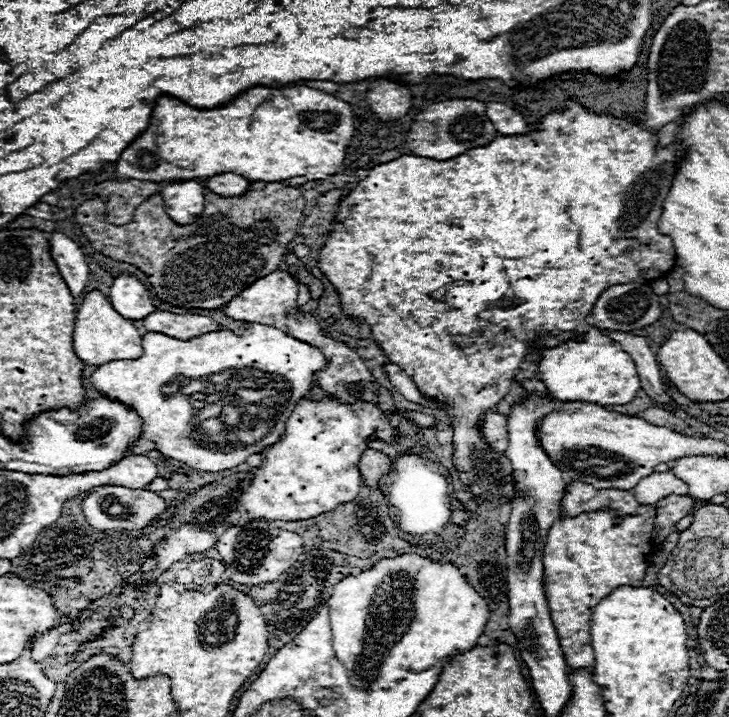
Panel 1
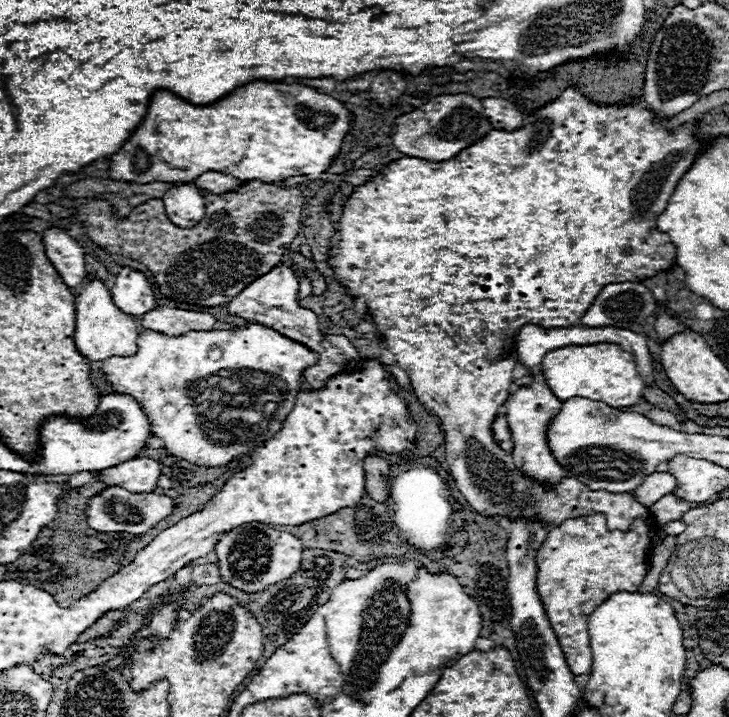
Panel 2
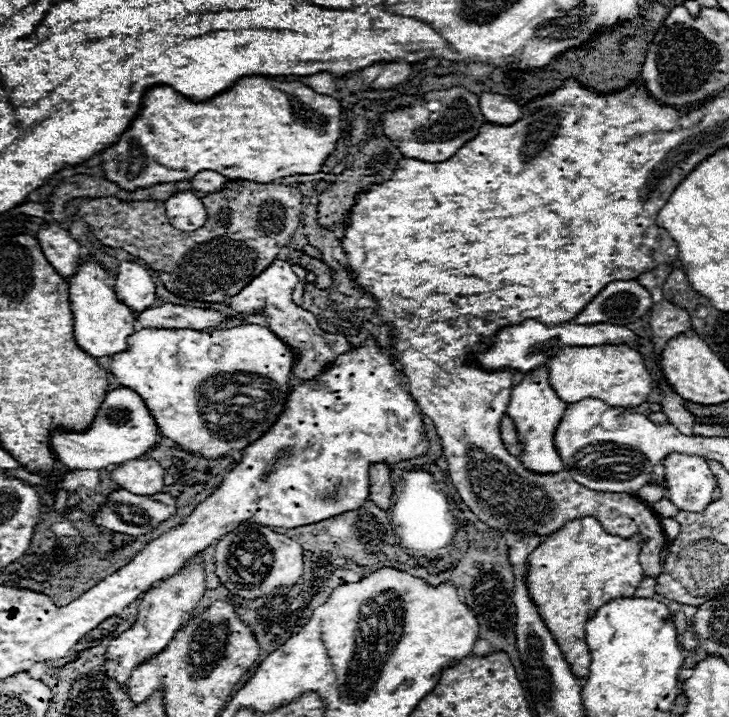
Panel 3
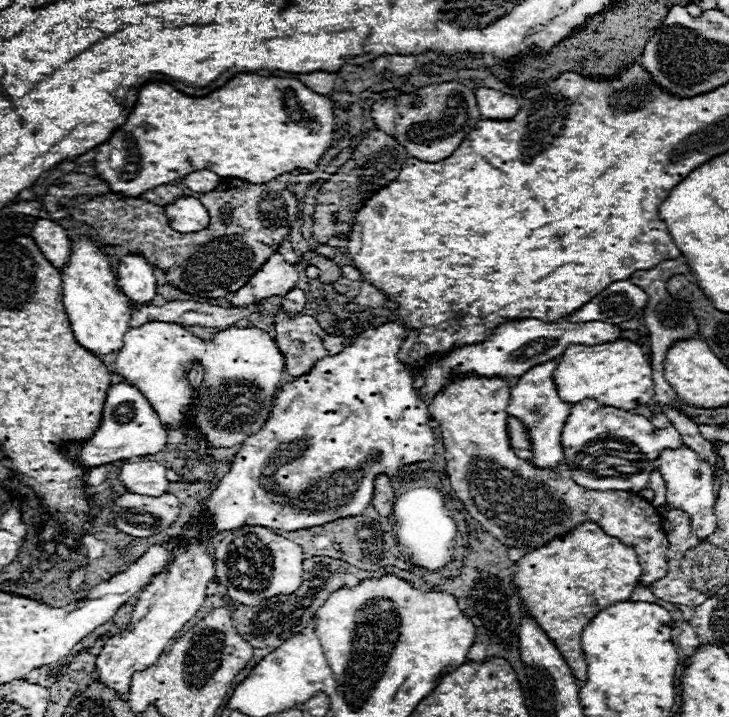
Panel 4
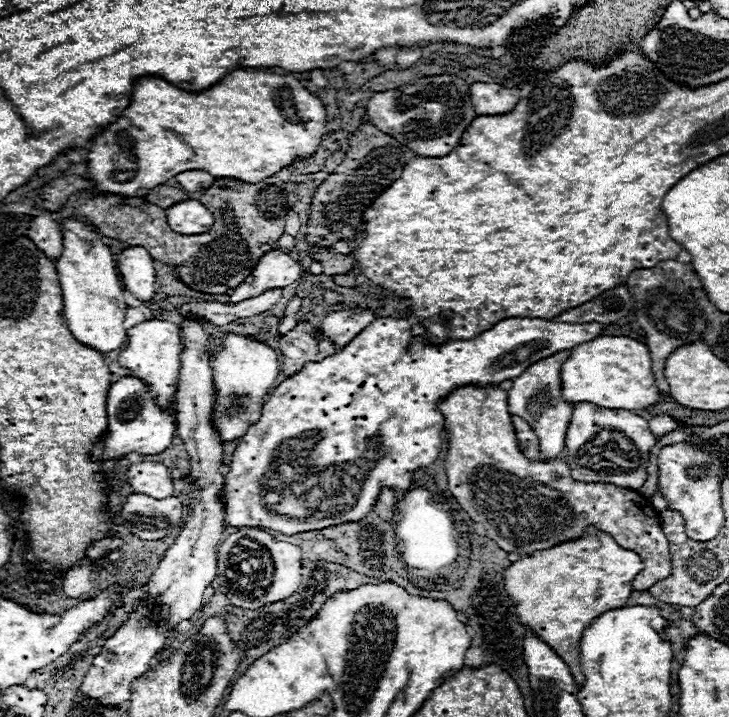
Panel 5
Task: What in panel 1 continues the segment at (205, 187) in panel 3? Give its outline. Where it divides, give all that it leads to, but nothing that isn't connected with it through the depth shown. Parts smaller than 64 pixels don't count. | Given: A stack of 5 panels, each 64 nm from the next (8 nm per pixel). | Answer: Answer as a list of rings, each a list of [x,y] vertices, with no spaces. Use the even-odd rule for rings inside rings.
[[[226,172],[226,174],[216,174],[212,178],[206,178],[202,180],[202,184],[216,194],[244,194],[250,182],[242,176]]]

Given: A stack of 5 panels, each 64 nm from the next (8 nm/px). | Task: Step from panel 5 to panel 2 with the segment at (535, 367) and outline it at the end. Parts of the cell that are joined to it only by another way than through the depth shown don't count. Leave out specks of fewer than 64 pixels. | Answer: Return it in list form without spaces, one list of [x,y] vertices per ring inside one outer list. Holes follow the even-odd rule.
[[[534,374],[534,382],[528,386],[520,386],[512,392],[512,396],[506,402],[506,418],[512,430],[514,450],[510,452],[516,466],[530,478],[536,478],[540,482],[558,482],[564,474],[564,468],[558,464],[558,460],[552,456],[552,450],[548,448],[548,426],[552,418],[562,410],[562,402],[552,394],[552,390],[546,384],[544,374]]]

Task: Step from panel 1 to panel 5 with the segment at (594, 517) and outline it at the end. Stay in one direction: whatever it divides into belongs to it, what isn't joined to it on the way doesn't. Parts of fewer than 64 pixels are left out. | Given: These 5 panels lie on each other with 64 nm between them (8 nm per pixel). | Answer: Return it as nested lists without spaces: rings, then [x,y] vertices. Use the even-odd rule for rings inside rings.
[[[590,528],[586,536],[574,540],[574,542],[564,542],[558,544],[550,550],[540,550],[534,556],[524,556],[518,562],[512,562],[504,570],[504,588],[508,596],[512,598],[518,614],[518,622],[536,632],[542,642],[546,642],[570,668],[576,684],[584,684],[584,674],[580,668],[580,638],[586,626],[592,624],[594,618],[600,614],[620,608],[626,604],[628,594],[632,592],[632,580],[634,576],[642,570],[642,560],[636,552],[624,550],[622,546],[616,544],[608,534]]]

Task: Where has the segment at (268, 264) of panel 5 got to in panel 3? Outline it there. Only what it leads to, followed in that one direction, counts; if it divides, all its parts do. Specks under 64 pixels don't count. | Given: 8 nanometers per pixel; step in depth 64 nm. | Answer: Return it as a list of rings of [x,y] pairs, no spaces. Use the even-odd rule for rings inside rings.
[[[276,258],[276,262],[272,262],[272,266],[264,270],[264,274],[258,274],[248,286],[244,286],[244,290],[240,290],[240,294],[232,296],[228,304],[234,312],[240,314],[254,314],[262,310],[262,314],[270,320],[272,332],[280,336],[290,350],[296,350],[296,366],[292,366],[292,374],[300,380],[310,380],[316,378],[328,362],[334,362],[336,356],[350,350],[352,344],[340,334],[326,334],[322,328],[318,328],[316,316],[312,312],[306,312],[300,306],[292,304],[292,290],[298,282],[300,278],[290,268],[290,264]]]

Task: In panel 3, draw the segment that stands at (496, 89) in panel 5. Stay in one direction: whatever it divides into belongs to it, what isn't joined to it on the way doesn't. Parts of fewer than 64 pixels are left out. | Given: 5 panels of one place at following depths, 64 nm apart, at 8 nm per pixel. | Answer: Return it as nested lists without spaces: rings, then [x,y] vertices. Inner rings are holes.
[[[482,92],[478,94],[478,102],[484,118],[494,124],[514,124],[522,116],[518,104],[502,94]]]

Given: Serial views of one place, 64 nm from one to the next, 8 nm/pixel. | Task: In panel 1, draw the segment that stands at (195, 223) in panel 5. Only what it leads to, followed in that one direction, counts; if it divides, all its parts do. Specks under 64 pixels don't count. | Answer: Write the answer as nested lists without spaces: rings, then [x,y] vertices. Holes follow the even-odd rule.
[[[196,180],[166,184],[162,190],[162,200],[168,216],[180,226],[194,222],[204,210],[204,194],[206,188]]]

